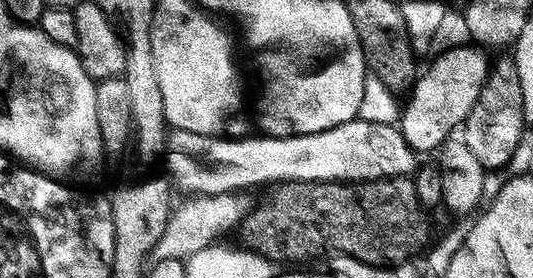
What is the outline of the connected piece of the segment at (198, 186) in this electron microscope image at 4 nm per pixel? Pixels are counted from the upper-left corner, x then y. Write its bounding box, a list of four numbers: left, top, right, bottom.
[165,117,419,197]

